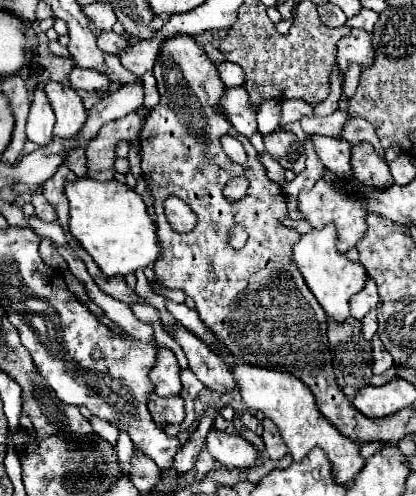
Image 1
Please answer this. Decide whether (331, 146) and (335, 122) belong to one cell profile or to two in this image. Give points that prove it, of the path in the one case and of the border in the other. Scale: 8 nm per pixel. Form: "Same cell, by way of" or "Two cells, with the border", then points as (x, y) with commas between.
Two cells, with the border (309, 136), (316, 134), (324, 135), (325, 137), (338, 137), (339, 139), (343, 138)

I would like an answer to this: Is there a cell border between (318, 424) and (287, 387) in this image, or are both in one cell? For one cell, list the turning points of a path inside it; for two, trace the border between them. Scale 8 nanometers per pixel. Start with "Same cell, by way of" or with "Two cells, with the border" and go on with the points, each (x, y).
Same cell, by way of (303, 404)

